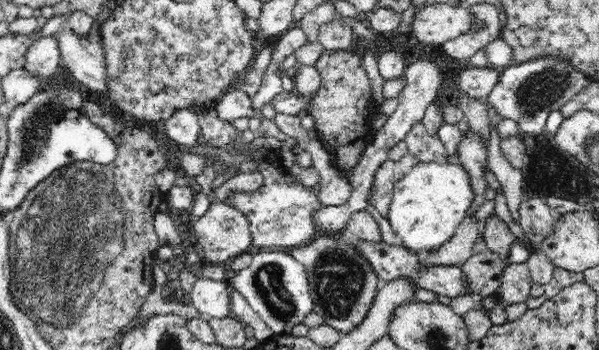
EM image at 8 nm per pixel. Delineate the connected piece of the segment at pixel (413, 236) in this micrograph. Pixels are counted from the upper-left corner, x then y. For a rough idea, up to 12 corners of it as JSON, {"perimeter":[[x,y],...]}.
{"perimeter":[[452,157],[394,185],[387,221],[423,255],[454,236],[474,195]]}

